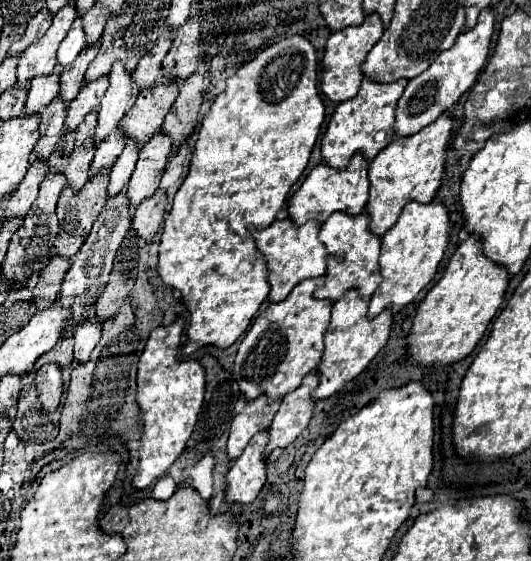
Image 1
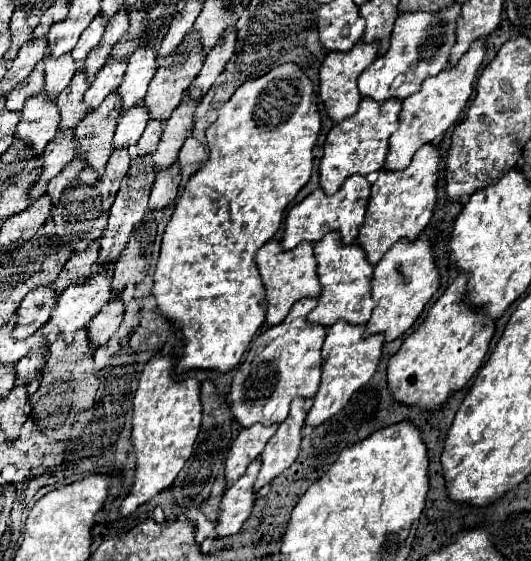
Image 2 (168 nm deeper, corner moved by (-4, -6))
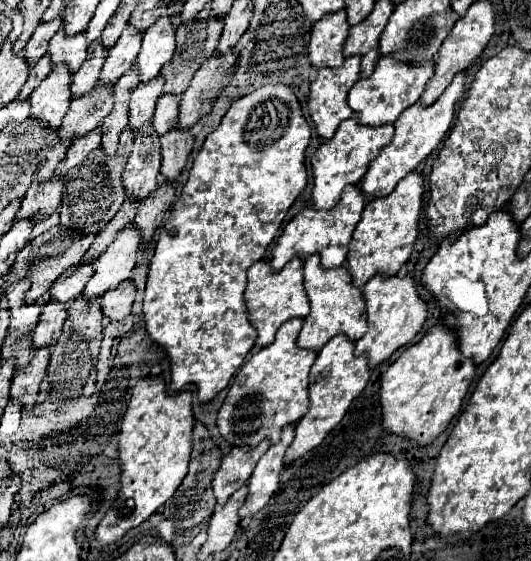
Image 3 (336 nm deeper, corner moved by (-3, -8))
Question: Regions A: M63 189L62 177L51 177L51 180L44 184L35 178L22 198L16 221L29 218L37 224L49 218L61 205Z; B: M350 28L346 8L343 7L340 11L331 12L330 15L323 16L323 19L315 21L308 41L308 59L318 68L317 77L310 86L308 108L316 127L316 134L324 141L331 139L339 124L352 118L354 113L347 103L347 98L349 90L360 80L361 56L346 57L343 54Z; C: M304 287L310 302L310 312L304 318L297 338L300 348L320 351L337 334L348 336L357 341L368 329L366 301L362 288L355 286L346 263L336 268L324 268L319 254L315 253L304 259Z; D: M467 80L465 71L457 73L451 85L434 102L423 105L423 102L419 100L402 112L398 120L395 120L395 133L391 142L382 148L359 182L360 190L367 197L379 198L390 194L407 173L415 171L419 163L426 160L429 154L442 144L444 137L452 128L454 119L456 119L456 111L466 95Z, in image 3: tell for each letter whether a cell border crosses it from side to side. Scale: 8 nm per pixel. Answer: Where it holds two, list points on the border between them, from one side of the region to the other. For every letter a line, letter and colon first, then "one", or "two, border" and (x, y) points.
A: one
B: two, border (345, 56), (343, 61), (336, 67), (323, 66), (318, 69)
C: one
D: one

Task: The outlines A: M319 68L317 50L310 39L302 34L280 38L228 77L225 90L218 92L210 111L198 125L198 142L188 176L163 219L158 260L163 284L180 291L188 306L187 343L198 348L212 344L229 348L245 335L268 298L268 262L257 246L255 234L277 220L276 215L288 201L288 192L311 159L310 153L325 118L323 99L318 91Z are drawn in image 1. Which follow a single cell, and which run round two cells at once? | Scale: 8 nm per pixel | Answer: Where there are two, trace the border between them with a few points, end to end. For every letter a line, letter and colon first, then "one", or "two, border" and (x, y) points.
A: one

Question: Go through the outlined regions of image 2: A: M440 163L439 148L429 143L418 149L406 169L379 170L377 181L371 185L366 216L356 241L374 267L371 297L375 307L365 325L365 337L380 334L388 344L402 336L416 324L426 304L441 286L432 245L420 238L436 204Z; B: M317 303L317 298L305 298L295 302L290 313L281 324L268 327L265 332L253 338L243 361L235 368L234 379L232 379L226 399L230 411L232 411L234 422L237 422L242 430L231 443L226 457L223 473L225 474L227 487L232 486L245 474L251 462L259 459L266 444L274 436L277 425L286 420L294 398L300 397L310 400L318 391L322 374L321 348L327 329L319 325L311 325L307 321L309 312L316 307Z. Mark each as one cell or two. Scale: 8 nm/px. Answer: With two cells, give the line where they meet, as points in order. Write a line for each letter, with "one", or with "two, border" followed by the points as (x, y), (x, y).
A: two, border (419, 238), (411, 241), (404, 238), (399, 239), (383, 254), (375, 264), (375, 267)
B: two, border (276, 425), (256, 423), (242, 429)

